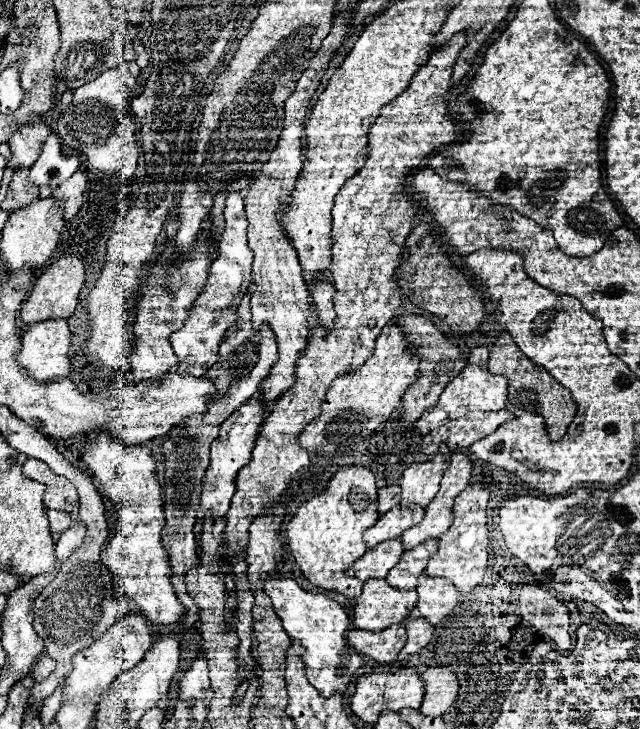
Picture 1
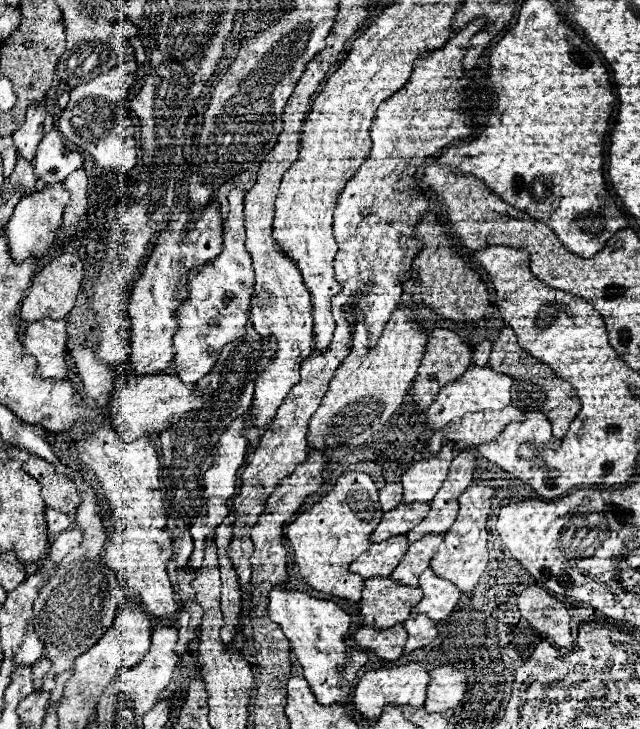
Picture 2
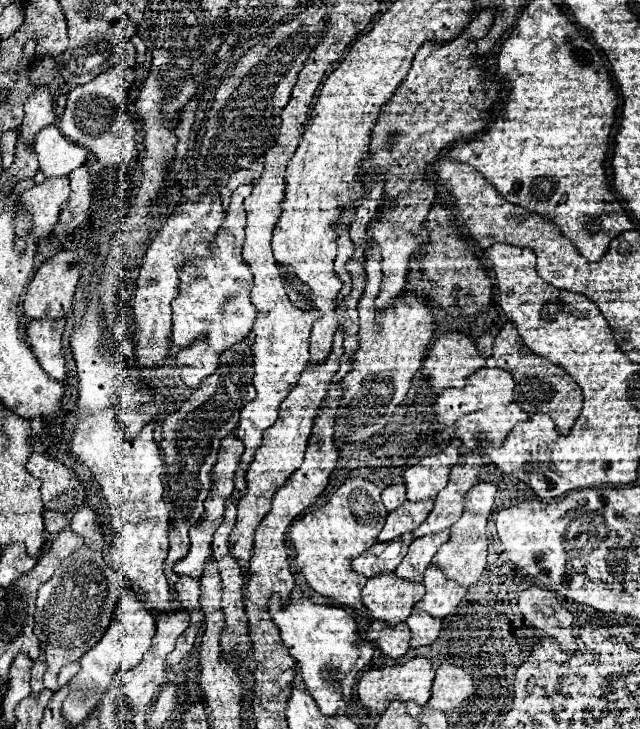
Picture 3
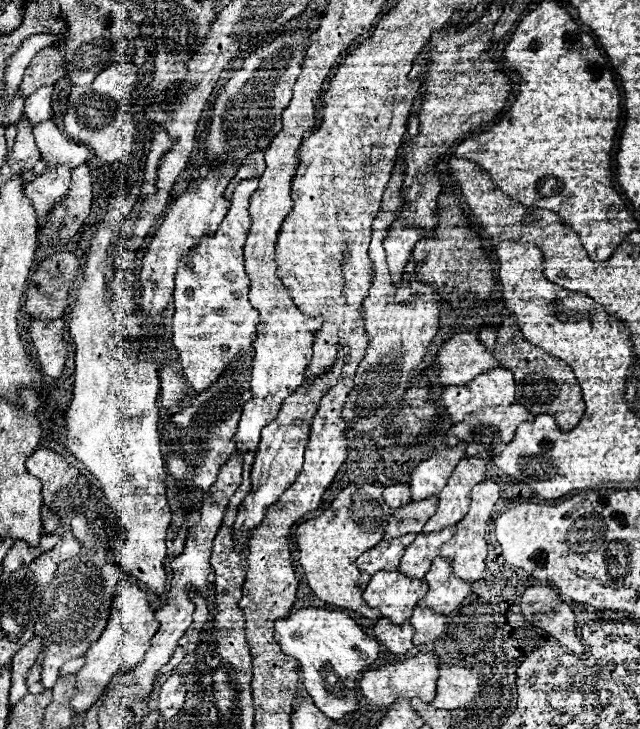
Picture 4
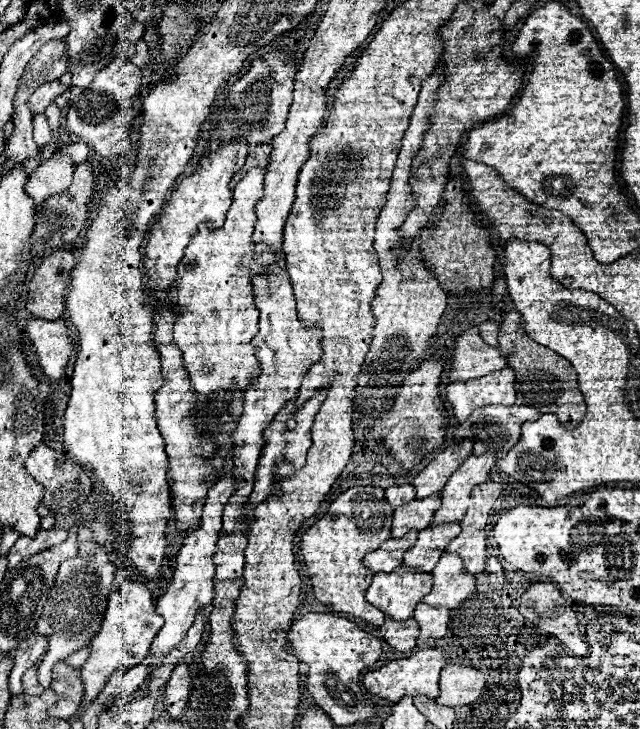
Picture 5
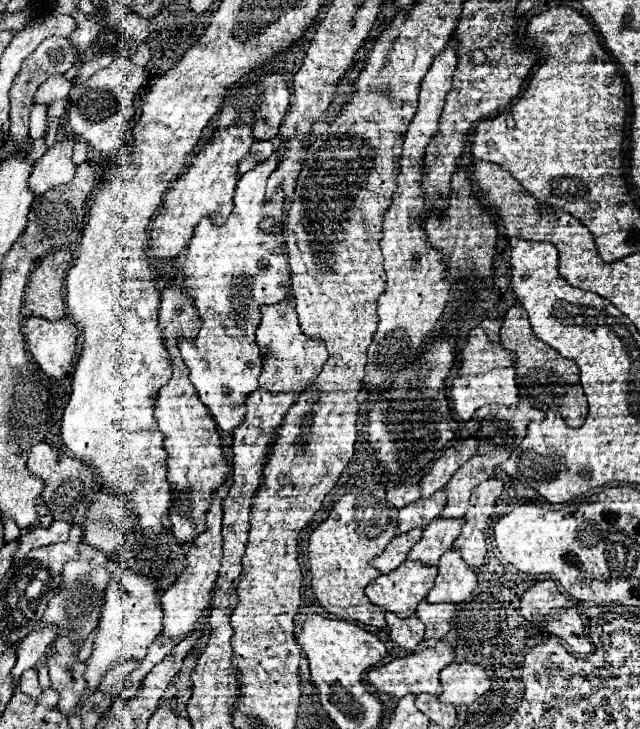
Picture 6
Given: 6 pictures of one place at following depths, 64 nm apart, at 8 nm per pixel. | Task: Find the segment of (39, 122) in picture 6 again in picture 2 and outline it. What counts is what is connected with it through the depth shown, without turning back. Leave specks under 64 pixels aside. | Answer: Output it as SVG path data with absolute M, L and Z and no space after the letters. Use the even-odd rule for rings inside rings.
M50 130L42 138L38 154L34 158L36 178L44 180L46 184L64 182L66 176L78 168L82 168L82 154L76 150L68 150L60 132Z

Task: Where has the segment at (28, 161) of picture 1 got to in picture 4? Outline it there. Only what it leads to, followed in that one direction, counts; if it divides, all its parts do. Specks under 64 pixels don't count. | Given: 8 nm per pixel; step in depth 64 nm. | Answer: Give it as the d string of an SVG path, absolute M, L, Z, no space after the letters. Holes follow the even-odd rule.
M40 86L26 98L24 114L32 126L38 122L52 120L52 98L54 98L54 86Z

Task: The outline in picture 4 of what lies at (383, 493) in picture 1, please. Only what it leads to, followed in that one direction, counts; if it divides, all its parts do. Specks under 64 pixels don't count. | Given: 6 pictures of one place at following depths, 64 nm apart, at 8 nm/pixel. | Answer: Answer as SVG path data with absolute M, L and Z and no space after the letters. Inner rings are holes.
M394 484L394 486L384 488L384 500L386 500L386 504L388 504L392 510L408 504L408 502L412 500L412 498L410 498L410 488L408 488L408 484Z

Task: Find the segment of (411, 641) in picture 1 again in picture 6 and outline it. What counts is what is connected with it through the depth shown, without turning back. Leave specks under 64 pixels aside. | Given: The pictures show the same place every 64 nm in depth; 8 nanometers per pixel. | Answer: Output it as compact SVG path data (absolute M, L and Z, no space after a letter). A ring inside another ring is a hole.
M420 602L416 608L416 616L422 620L422 624L426 626L426 634L424 640L436 638L442 640L442 636L450 630L450 620L454 614L456 606L454 604L428 604L428 602Z

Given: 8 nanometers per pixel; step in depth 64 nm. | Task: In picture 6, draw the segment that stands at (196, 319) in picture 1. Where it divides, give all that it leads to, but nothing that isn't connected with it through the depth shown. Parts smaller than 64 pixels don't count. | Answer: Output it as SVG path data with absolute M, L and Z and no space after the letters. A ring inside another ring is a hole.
M278 150L238 180L234 208L228 220L216 226L204 218L196 226L188 244L188 256L180 266L184 272L182 294L192 296L202 328L194 340L178 338L178 348L200 400L212 410L218 426L226 434L232 434L244 420L246 410L238 408L246 404L246 394L258 388L262 360L254 334L260 324L260 306L282 302L286 298L284 286L290 282L284 232L266 234L260 230L260 222L268 216L282 222L284 194L278 190L270 202L264 200L266 178L276 170L276 164Z

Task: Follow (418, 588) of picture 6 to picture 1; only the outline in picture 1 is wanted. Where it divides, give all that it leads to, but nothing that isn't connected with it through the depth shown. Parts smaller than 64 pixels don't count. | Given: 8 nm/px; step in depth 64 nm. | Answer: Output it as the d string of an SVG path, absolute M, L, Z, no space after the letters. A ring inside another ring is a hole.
M370 580L364 582L362 594L356 598L354 608L354 628L380 632L392 624L402 622L410 610L416 606L418 594L416 590L400 592L394 590L386 580Z

